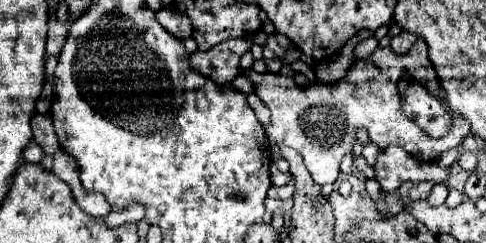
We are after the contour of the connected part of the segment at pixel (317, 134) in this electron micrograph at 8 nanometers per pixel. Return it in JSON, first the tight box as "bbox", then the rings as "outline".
{"bbox":[254,39,470,185],"outline":[[[418,39],[408,53],[398,55],[390,46],[377,47],[369,58],[358,59],[346,77],[340,81],[324,83],[320,79],[310,79],[306,87],[298,87],[294,77],[270,73],[254,75],[256,95],[272,113],[272,123],[266,127],[266,135],[278,143],[296,149],[306,163],[306,169],[318,185],[334,183],[340,175],[340,161],[352,151],[356,143],[356,131],[366,129],[370,141],[386,149],[388,145],[398,145],[414,159],[422,163],[432,163],[440,153],[456,147],[470,133],[470,123],[448,109],[452,117],[452,127],[444,137],[428,137],[414,119],[408,119],[402,111],[402,99],[398,93],[398,81],[408,75],[412,81],[420,81],[430,95],[440,97],[440,83],[436,79],[434,67],[428,61],[428,51],[424,39]]]}

